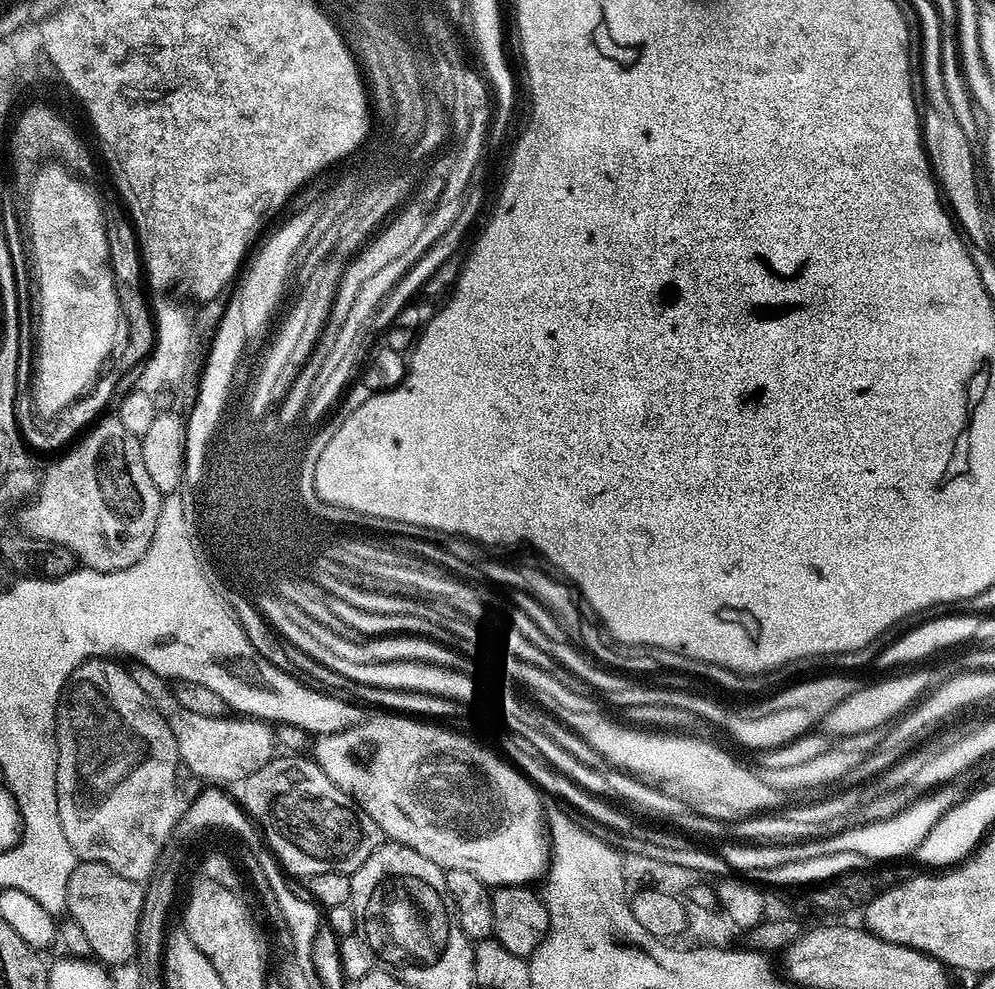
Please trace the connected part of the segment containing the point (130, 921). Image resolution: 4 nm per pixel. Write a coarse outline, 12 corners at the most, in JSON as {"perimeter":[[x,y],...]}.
{"perimeter":[[80,860],[66,912],[97,961],[137,955],[145,889]]}

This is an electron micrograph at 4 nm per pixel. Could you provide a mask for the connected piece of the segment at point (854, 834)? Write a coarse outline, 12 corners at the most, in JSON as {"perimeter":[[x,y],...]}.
{"perimeter":[[961,773],[893,815],[809,839],[804,854],[913,855],[974,781]]}

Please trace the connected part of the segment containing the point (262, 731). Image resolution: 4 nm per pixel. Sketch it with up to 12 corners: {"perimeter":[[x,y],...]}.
{"perimeter":[[144,664],[134,682],[168,720],[180,763],[243,782],[273,759],[265,721],[190,714]]}

